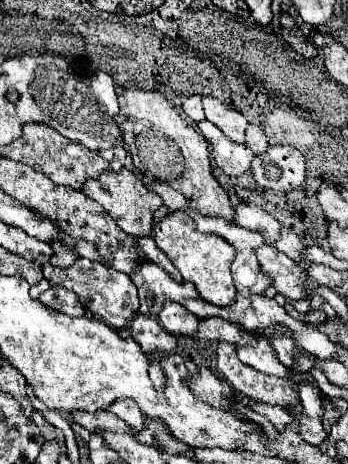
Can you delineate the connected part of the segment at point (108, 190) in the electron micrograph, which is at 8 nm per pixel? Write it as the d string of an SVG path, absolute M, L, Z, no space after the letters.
M122 168L118 174L106 170L96 180L92 178L86 180L84 194L96 200L110 214L110 218L120 226L120 230L124 230L126 234L138 236L138 238L150 236L152 214L162 206L162 198L154 194L152 190L148 190L148 186L144 184L144 176L138 170L128 170L128 168Z

